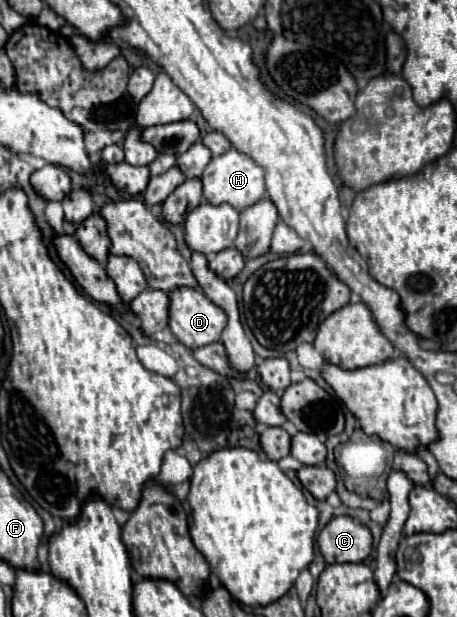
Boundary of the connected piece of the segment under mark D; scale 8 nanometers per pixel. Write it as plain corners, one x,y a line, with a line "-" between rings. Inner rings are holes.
179,287
177,291
169,293
169,327
171,333
179,339
189,349
197,349
201,345
209,345
213,341
219,341
221,331
227,325
227,315
213,305
201,289
191,289
191,287

